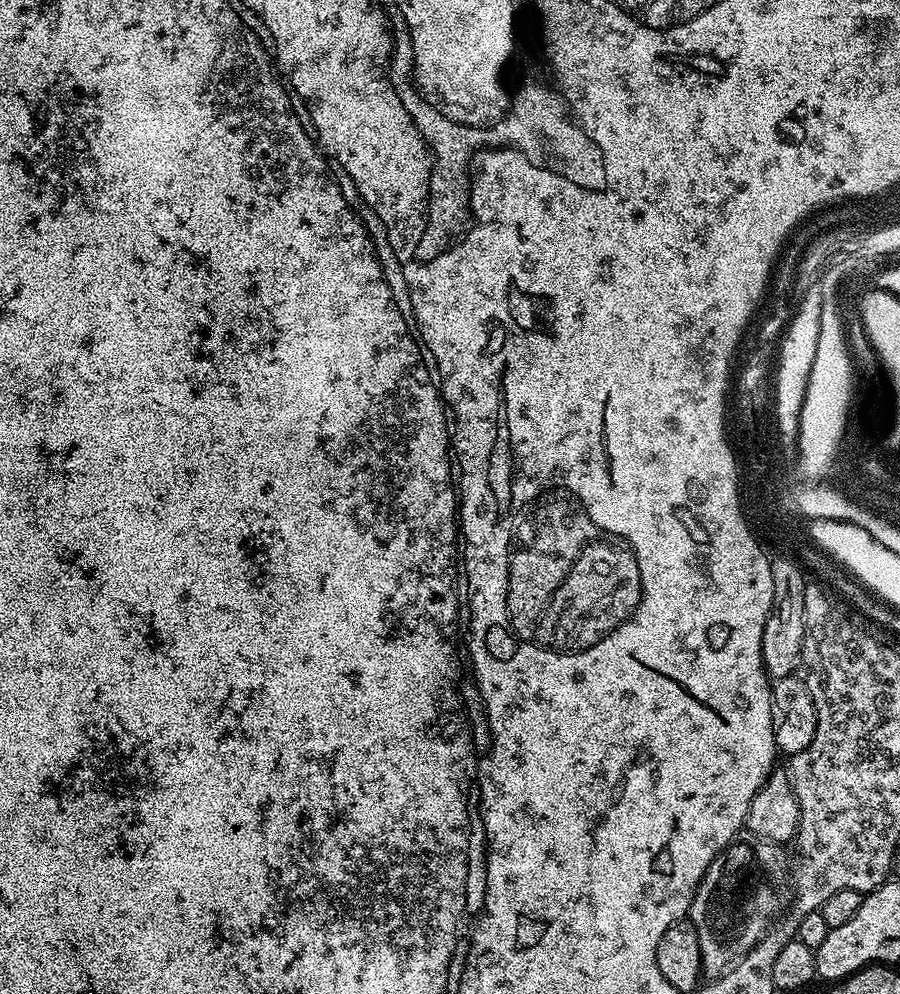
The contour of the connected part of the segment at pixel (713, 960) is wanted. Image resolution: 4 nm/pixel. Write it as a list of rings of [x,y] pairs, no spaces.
[[[755,838],[737,839],[706,870],[688,908],[687,919],[698,934],[703,975],[715,978],[741,960],[789,911],[794,895],[785,849]]]

